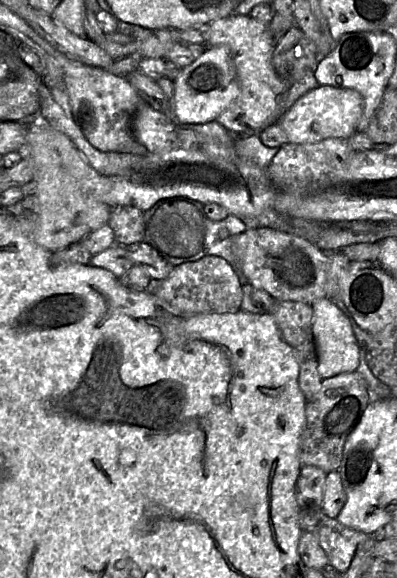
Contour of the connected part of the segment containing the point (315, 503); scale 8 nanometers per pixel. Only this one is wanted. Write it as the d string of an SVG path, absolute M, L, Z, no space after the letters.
M302 465L296 482L299 524L303 532L317 533L322 521L329 518L323 510L326 473L311 465Z

